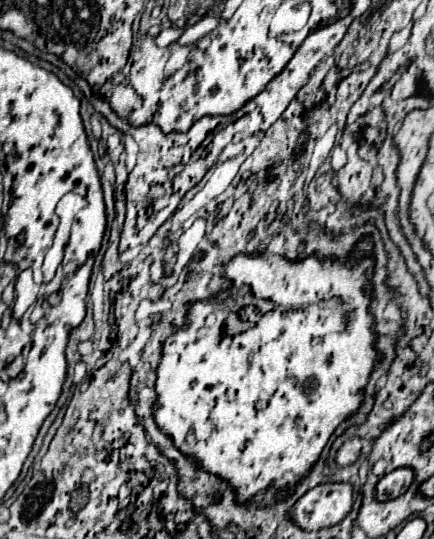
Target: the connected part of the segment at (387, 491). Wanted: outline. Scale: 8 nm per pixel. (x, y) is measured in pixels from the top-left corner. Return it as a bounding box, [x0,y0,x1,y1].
[376,467,414,501]

